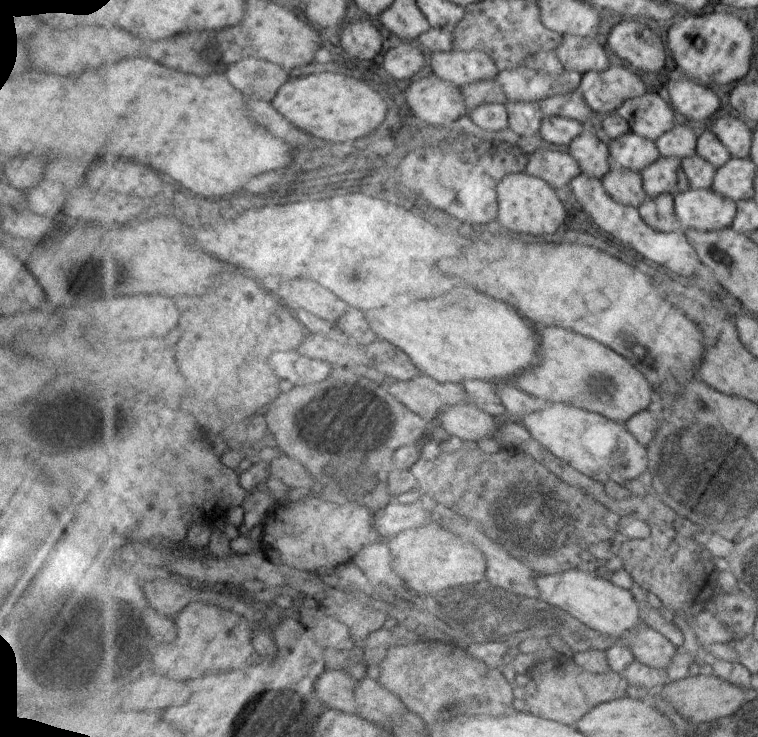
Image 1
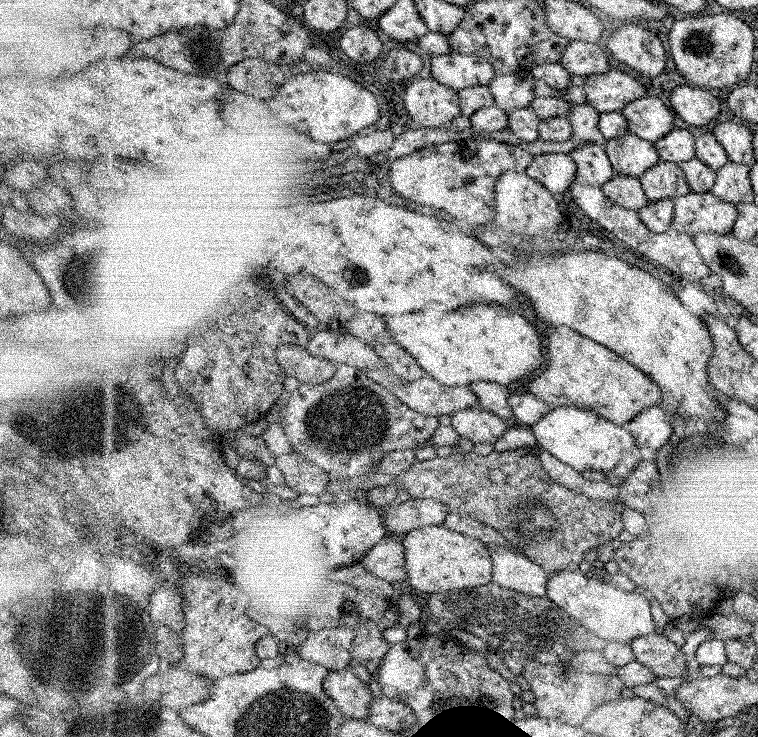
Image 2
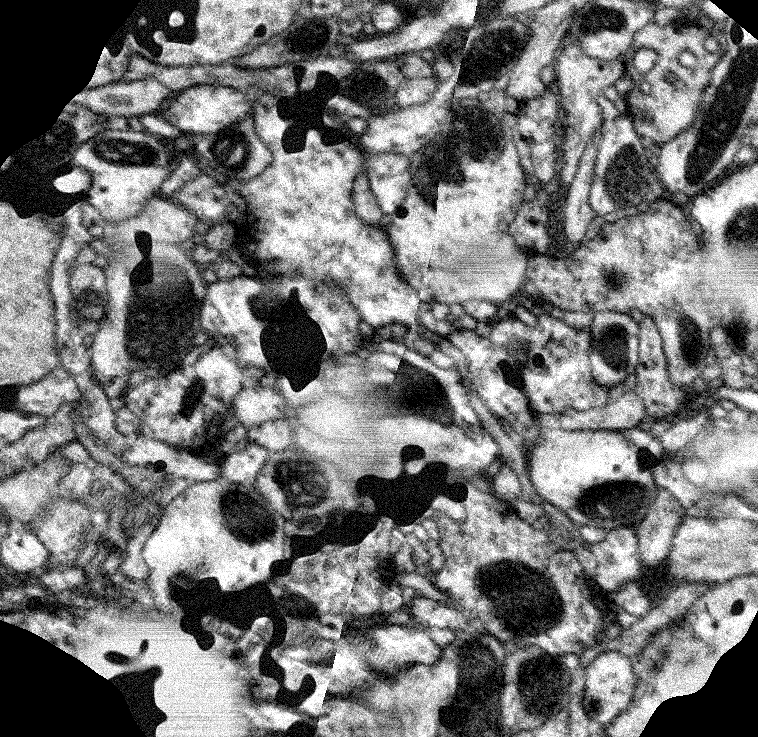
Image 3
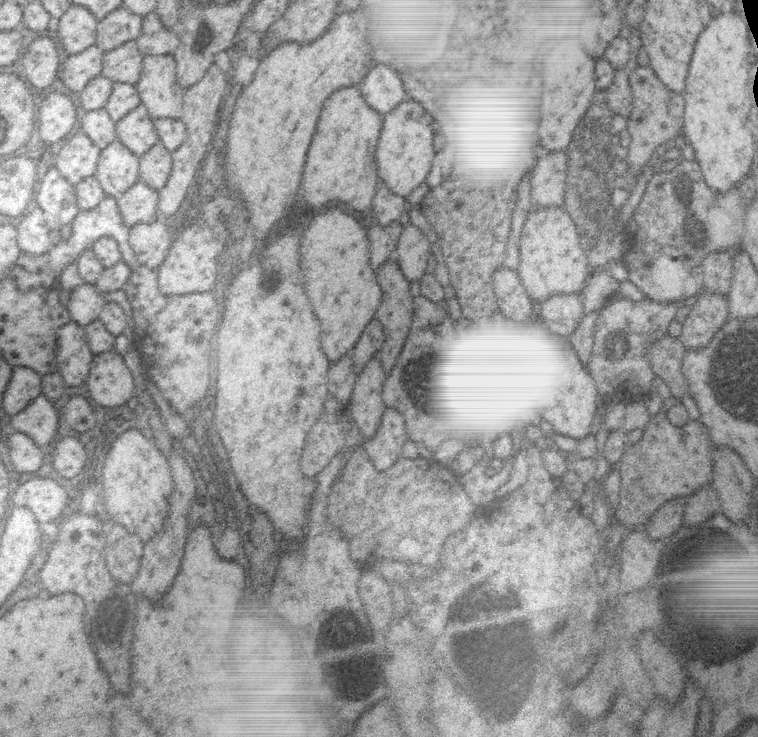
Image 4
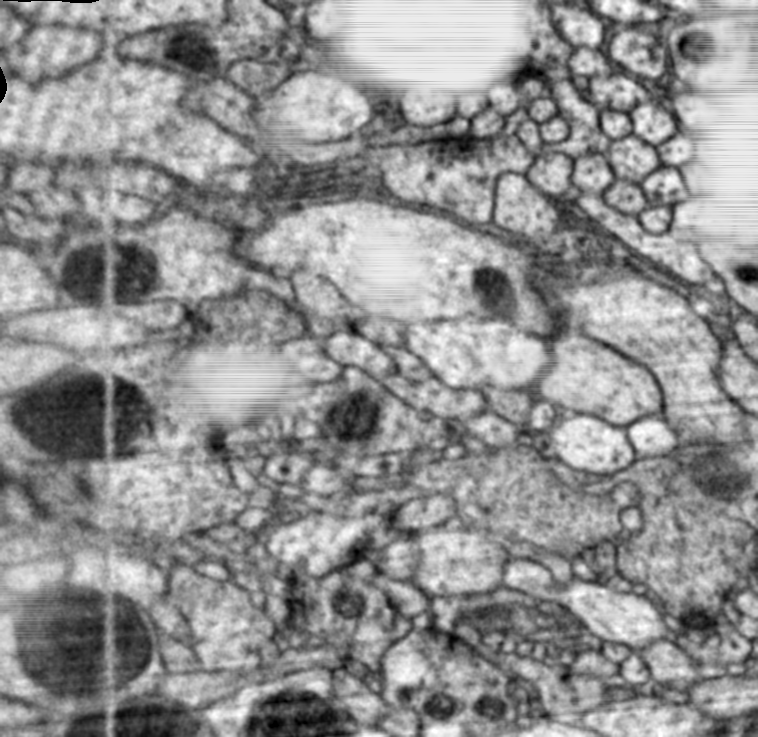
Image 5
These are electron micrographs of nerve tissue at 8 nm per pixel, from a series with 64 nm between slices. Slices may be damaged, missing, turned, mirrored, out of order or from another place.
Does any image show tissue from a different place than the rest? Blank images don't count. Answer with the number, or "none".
3

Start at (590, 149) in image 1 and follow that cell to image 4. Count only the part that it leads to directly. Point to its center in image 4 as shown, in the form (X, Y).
(139, 203)

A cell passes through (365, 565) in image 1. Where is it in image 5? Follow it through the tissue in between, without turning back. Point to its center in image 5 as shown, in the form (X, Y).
(400, 561)

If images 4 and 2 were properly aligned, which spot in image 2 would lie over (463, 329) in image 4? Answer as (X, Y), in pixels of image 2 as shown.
(399, 459)

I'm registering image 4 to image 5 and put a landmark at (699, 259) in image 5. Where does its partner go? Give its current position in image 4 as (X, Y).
(201, 81)

